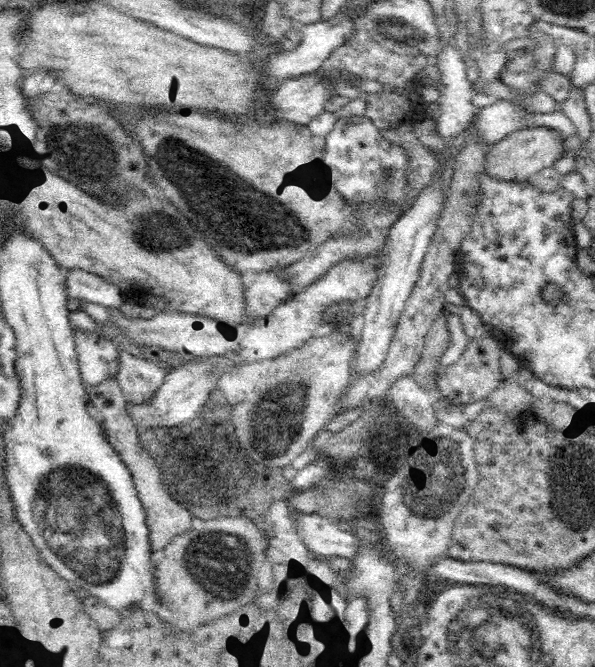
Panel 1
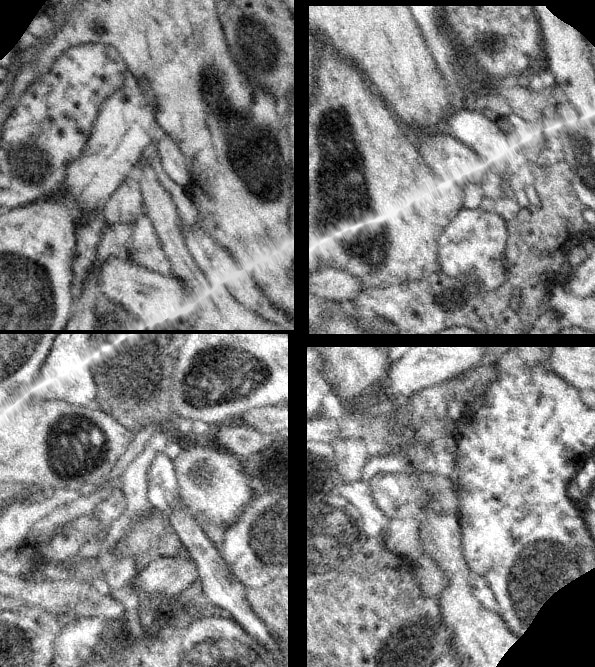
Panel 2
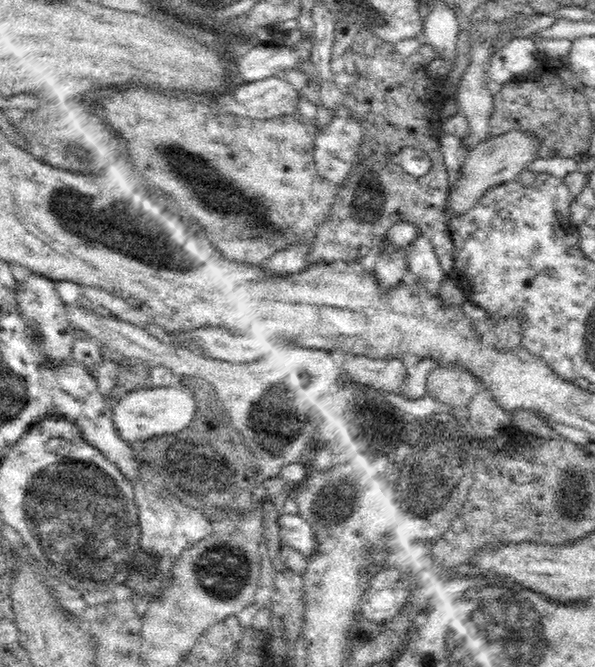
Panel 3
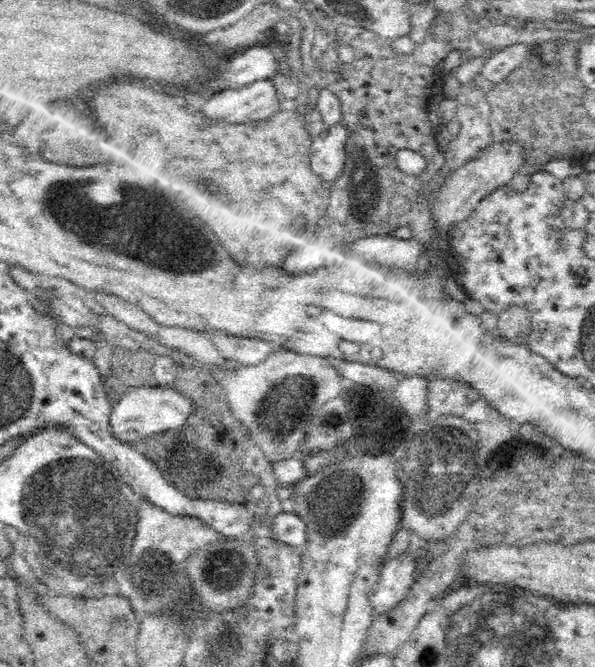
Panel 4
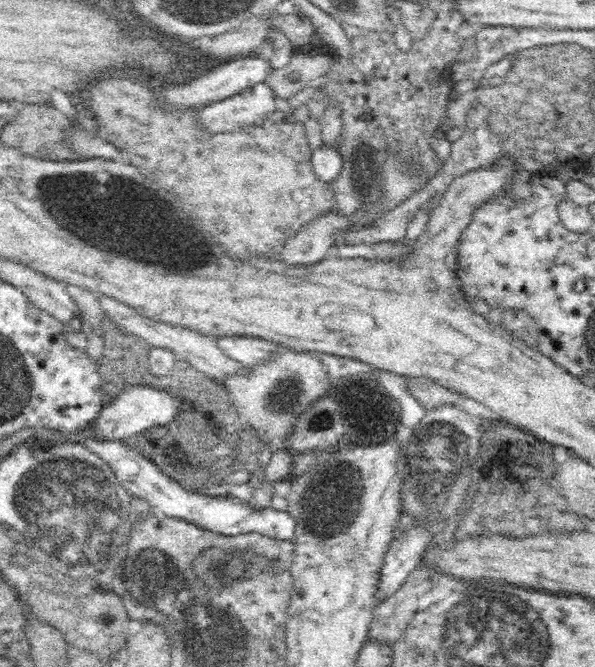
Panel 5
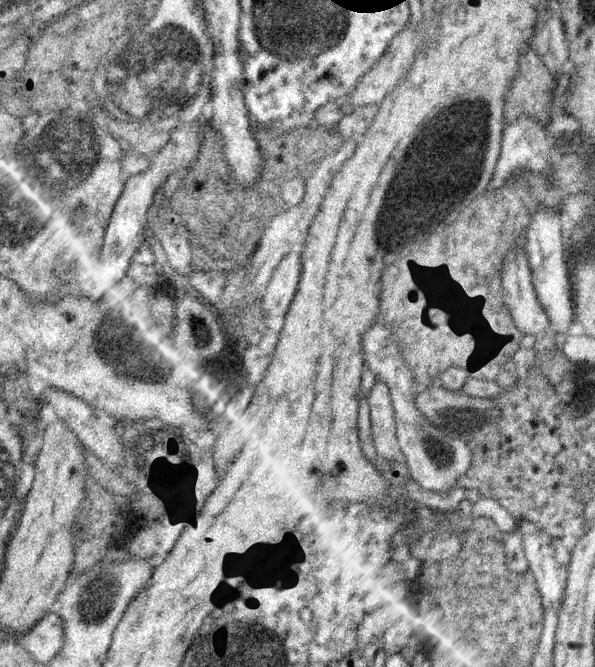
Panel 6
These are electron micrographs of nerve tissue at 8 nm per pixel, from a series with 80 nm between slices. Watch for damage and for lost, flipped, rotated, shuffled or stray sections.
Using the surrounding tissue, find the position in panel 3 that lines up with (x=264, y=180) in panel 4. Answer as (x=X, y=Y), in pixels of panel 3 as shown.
(x=266, y=178)

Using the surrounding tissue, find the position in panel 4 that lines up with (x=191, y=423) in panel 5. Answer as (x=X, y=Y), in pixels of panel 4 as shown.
(x=196, y=426)

